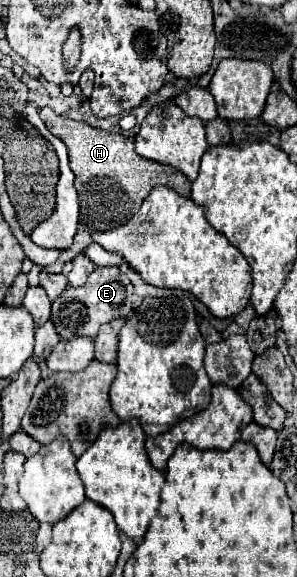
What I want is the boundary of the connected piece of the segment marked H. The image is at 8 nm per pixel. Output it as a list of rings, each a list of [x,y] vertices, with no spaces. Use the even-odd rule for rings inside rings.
[[[48,107],[40,109],[40,117],[56,137],[66,141],[70,167],[78,179],[76,189],[80,195],[80,209],[82,209],[84,223],[88,217],[92,217],[92,227],[102,227],[102,231],[108,231],[126,223],[130,217],[134,217],[134,213],[142,205],[142,199],[150,193],[154,185],[168,185],[180,195],[186,195],[186,197],[190,195],[192,183],[184,173],[176,171],[172,165],[162,165],[162,163],[140,157],[134,151],[134,141],[130,137],[108,133],[96,127],[90,127],[88,123],[82,123],[82,121],[66,119]],[[100,185],[108,187],[108,201],[106,197],[102,199],[94,195],[94,191],[100,191]]]

